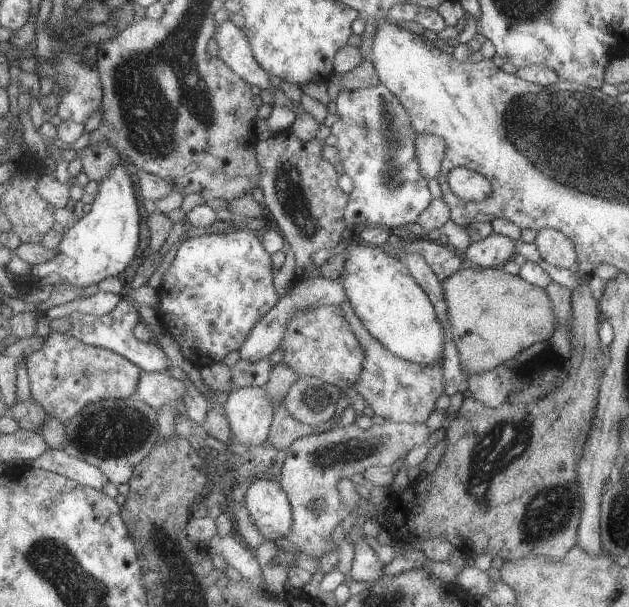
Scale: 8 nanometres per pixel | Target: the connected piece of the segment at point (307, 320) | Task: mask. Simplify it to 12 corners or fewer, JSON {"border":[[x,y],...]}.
{"border":[[339,305],[288,323],[279,348],[300,377],[348,394],[364,352]]}

